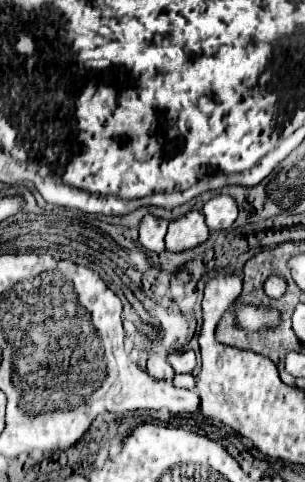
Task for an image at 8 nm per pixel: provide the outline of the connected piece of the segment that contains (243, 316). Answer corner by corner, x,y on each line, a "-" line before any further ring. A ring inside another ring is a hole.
243,305
236,309
237,326
242,327
275,327
279,322
276,309
265,309
265,306

